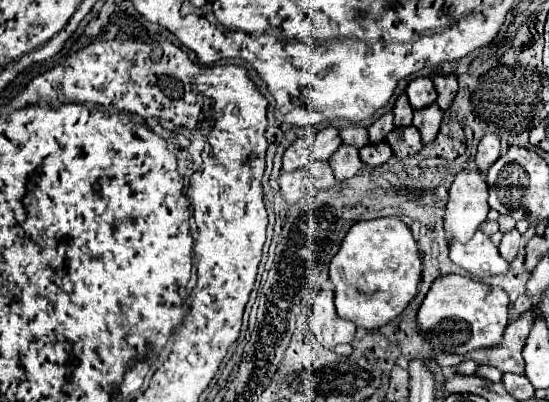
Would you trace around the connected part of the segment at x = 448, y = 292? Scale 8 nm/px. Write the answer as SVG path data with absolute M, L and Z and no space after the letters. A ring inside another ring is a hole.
M440 276L430 286L420 310L418 324L436 352L466 354L480 348L498 346L508 326L508 294L500 286L488 286L468 276Z

